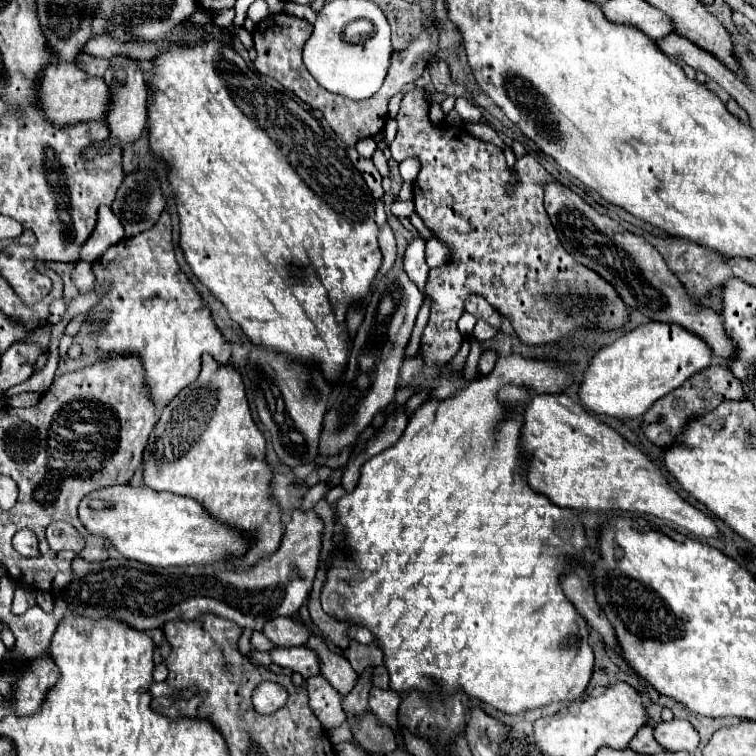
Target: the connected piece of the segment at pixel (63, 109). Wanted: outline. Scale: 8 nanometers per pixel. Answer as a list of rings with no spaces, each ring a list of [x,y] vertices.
[[[76,63],[50,65],[38,85],[38,103],[46,117],[58,125],[70,125],[78,121],[106,117],[106,105],[110,105],[110,89],[102,77],[94,77],[76,67]]]

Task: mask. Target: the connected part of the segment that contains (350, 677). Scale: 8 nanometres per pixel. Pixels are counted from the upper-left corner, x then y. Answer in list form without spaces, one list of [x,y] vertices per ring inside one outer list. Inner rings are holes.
[[[310,637],[306,643],[310,649],[314,649],[320,657],[320,673],[326,677],[326,681],[330,681],[330,685],[344,697],[346,693],[350,693],[356,685],[356,671],[352,669],[352,665],[340,657],[334,655],[320,637]]]

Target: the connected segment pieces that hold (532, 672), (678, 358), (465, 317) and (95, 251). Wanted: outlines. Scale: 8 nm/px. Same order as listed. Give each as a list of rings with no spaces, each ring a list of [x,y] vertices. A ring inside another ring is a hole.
[[[506,355],[498,357],[494,369],[480,377],[478,381],[472,381],[470,385],[462,387],[460,391],[452,393],[448,399],[428,399],[424,401],[408,419],[408,425],[400,437],[398,443],[394,443],[390,449],[384,449],[382,453],[368,459],[360,469],[360,481],[352,493],[346,493],[336,507],[336,513],[340,517],[340,523],[346,529],[346,547],[342,551],[332,553],[332,563],[328,569],[328,579],[324,583],[320,601],[322,609],[328,615],[334,615],[338,619],[354,621],[366,629],[370,629],[382,651],[384,651],[384,663],[390,673],[390,687],[406,693],[410,689],[432,689],[442,687],[442,693],[450,695],[456,689],[464,689],[470,697],[486,701],[488,705],[508,711],[508,713],[520,713],[522,709],[530,711],[536,707],[544,707],[552,701],[574,701],[582,697],[594,669],[594,651],[588,643],[588,623],[586,619],[576,611],[576,607],[570,603],[570,599],[564,595],[560,587],[560,579],[572,571],[584,559],[584,551],[588,549],[586,529],[580,521],[580,517],[572,509],[564,509],[554,505],[548,497],[536,493],[530,489],[526,481],[526,463],[528,453],[520,447],[520,429],[522,429],[522,417],[524,417],[524,405],[510,405],[498,397],[498,391],[504,385],[516,385],[526,387],[530,395],[542,395],[542,393],[564,393],[574,383],[574,367],[570,365],[558,365],[556,361],[548,359],[528,359],[522,355]]]
[[[646,323],[600,349],[584,371],[580,401],[598,415],[634,419],[644,415],[654,401],[680,387],[694,373],[714,361],[708,343],[674,323]]]
[[[464,312],[458,320],[457,325],[460,333],[462,333],[466,339],[470,339],[470,337],[472,337],[472,329],[474,329],[474,325],[476,325],[476,317]]]
[[[102,205],[98,209],[96,229],[90,235],[90,239],[82,245],[80,257],[84,261],[98,261],[98,257],[102,257],[102,253],[106,249],[110,249],[112,245],[122,241],[122,237],[124,237],[122,223],[118,221],[118,217],[112,213],[112,209],[108,205]]]

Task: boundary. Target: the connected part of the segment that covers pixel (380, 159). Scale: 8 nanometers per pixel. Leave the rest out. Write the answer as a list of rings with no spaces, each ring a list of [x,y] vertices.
[[[376,148],[376,151],[372,156],[372,161],[382,177],[386,177],[389,175],[388,161],[382,150]]]

